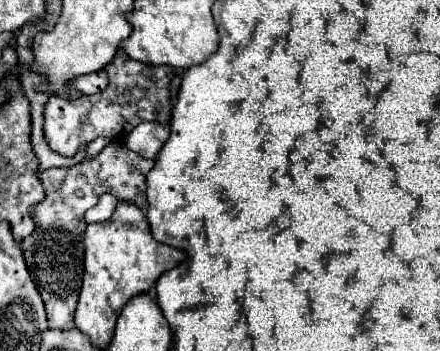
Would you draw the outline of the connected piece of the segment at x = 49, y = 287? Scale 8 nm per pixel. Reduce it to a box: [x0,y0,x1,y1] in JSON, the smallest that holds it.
[21,141,153,329]

